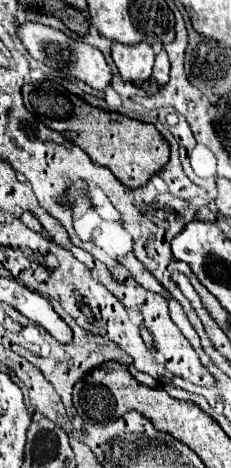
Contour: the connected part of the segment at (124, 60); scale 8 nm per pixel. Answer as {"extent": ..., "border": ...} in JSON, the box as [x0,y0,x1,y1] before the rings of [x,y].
{"extent":[111,44,155,82],"border":[[[113,44],[111,48],[113,62],[121,74],[123,80],[129,82],[143,82],[151,76],[153,62],[155,62],[155,52],[149,44]]]}

